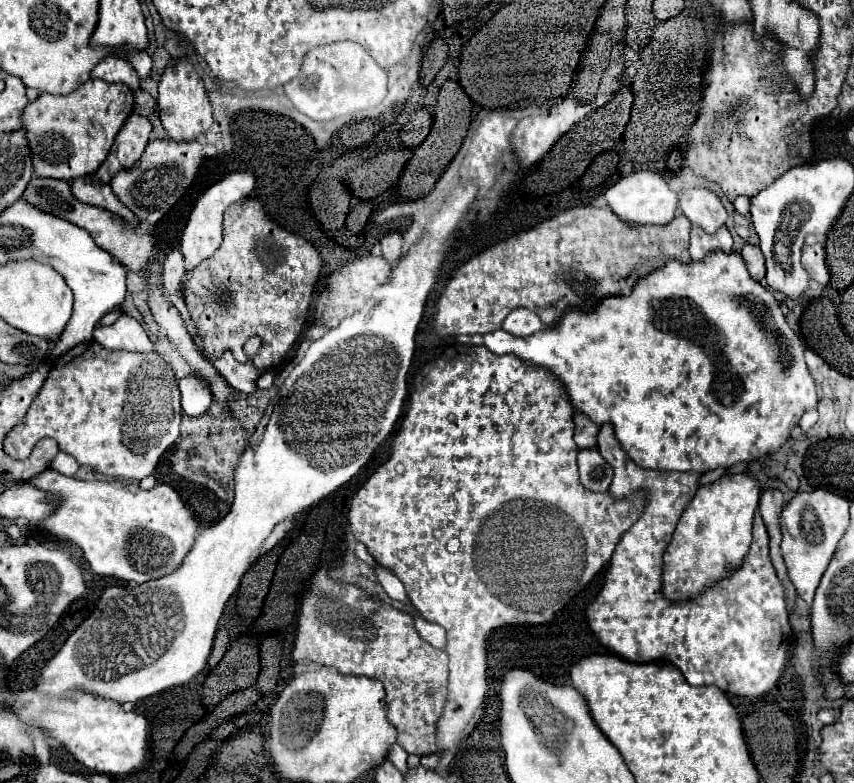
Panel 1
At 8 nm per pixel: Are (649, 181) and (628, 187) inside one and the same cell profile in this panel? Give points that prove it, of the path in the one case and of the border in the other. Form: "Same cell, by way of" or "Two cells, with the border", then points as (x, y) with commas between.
Same cell, by way of (638, 186)

